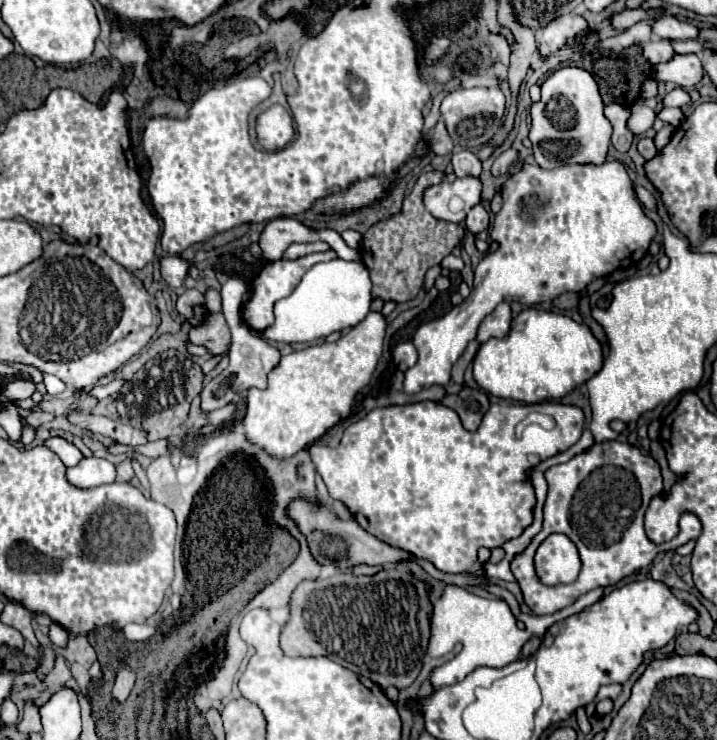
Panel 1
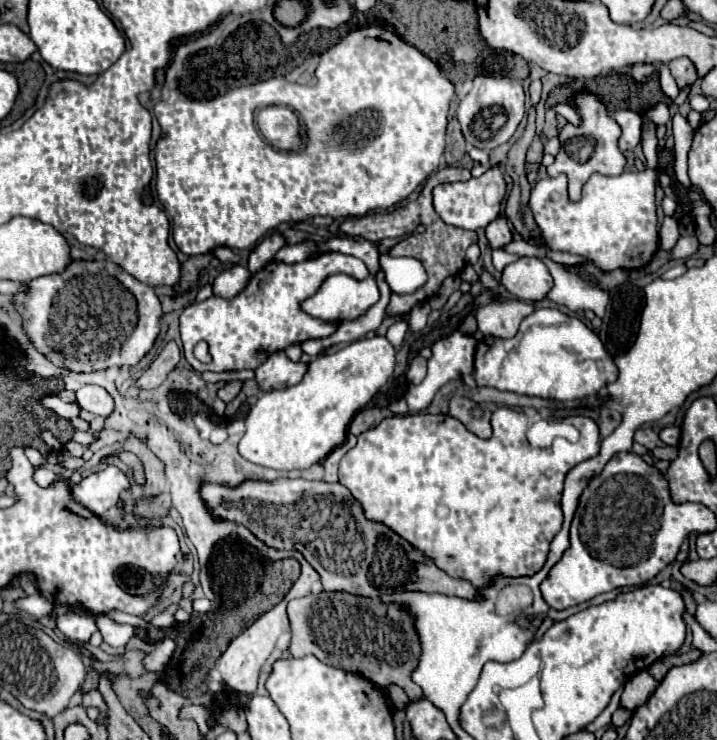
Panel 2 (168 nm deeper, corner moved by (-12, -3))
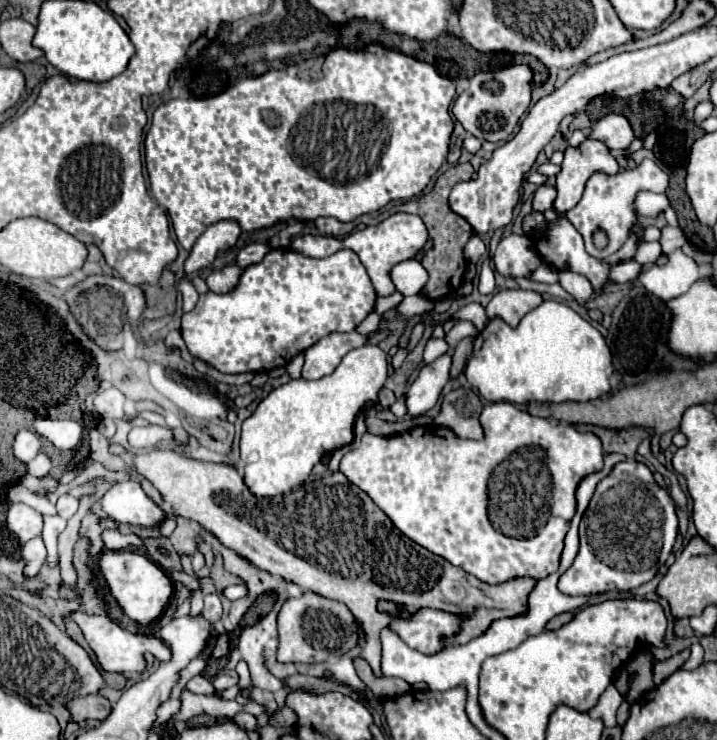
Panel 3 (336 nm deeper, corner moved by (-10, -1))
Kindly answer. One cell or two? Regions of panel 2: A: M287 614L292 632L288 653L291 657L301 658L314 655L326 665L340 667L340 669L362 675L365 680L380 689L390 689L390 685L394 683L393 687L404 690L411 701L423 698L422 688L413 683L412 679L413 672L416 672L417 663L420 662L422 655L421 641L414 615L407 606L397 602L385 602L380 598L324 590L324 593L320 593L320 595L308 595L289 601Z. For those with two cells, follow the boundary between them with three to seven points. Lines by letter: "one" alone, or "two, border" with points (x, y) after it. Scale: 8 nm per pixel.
A: one

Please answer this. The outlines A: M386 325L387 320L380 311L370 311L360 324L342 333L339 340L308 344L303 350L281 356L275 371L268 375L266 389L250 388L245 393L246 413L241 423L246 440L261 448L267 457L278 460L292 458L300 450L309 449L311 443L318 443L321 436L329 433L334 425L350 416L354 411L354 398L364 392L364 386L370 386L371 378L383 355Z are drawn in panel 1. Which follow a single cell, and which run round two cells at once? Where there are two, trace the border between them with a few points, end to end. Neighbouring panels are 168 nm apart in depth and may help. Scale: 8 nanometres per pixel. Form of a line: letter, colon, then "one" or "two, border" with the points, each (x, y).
A: one

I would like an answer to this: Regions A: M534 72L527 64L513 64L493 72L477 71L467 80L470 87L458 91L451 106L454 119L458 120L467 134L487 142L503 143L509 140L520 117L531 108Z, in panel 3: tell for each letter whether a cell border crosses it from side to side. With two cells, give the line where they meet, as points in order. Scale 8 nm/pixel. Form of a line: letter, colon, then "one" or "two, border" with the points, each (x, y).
A: one

